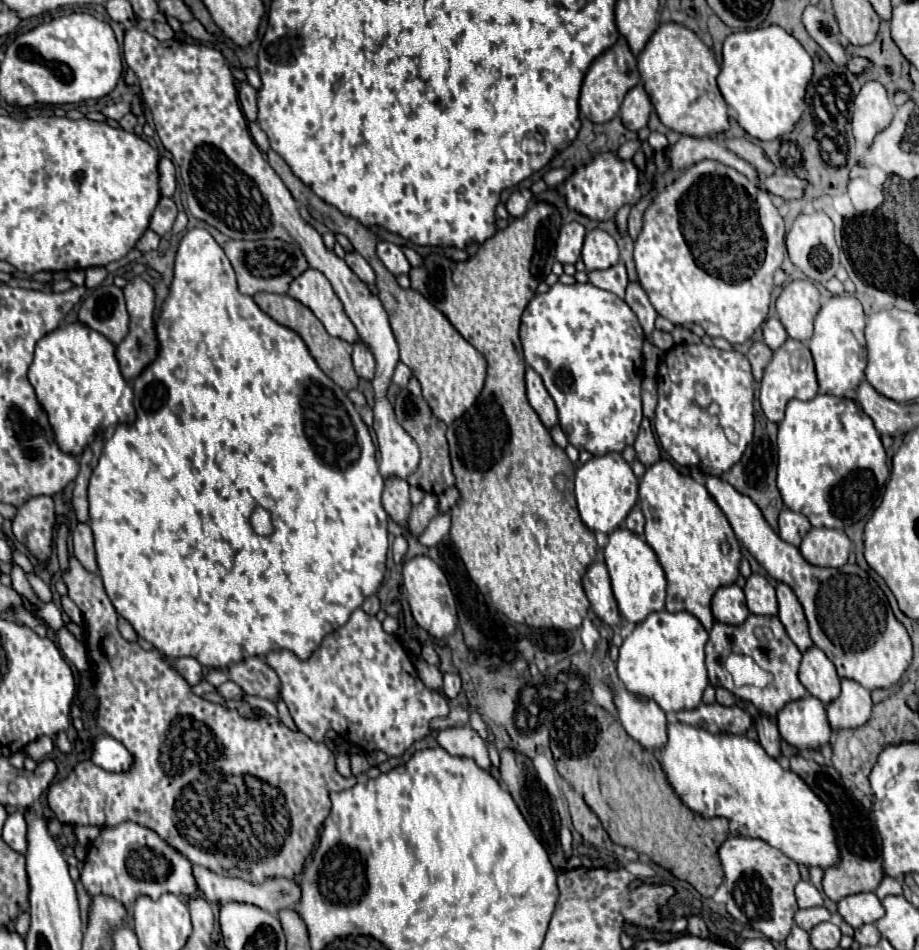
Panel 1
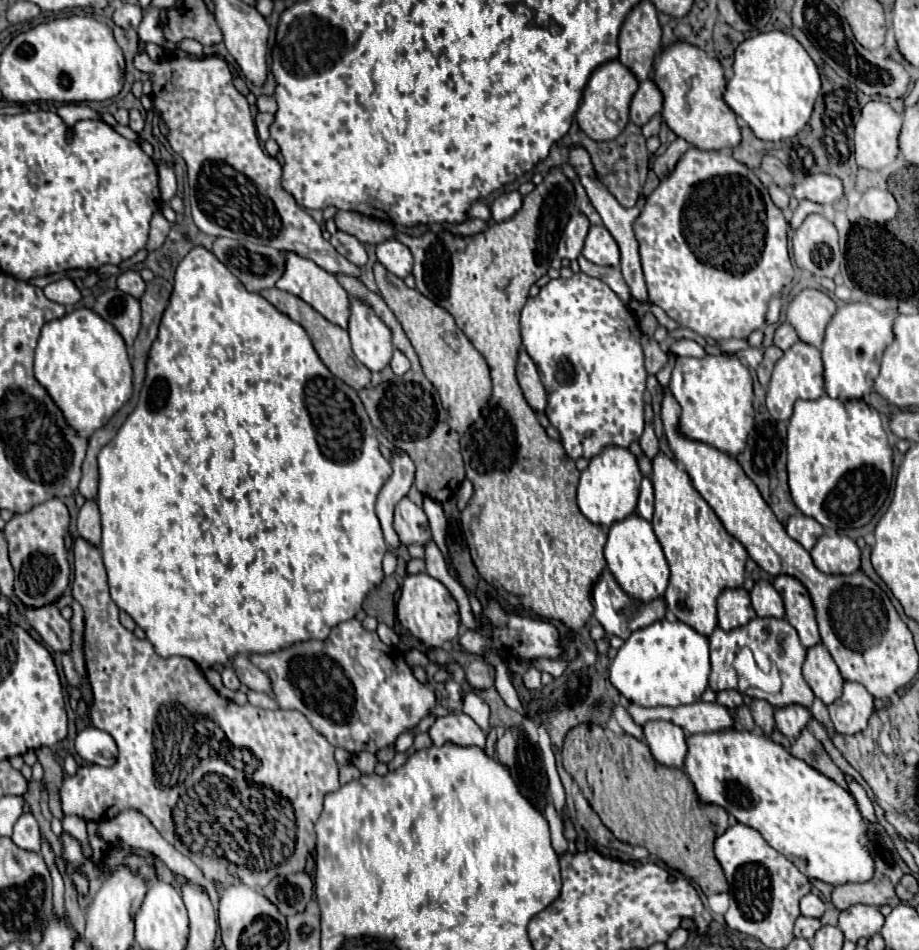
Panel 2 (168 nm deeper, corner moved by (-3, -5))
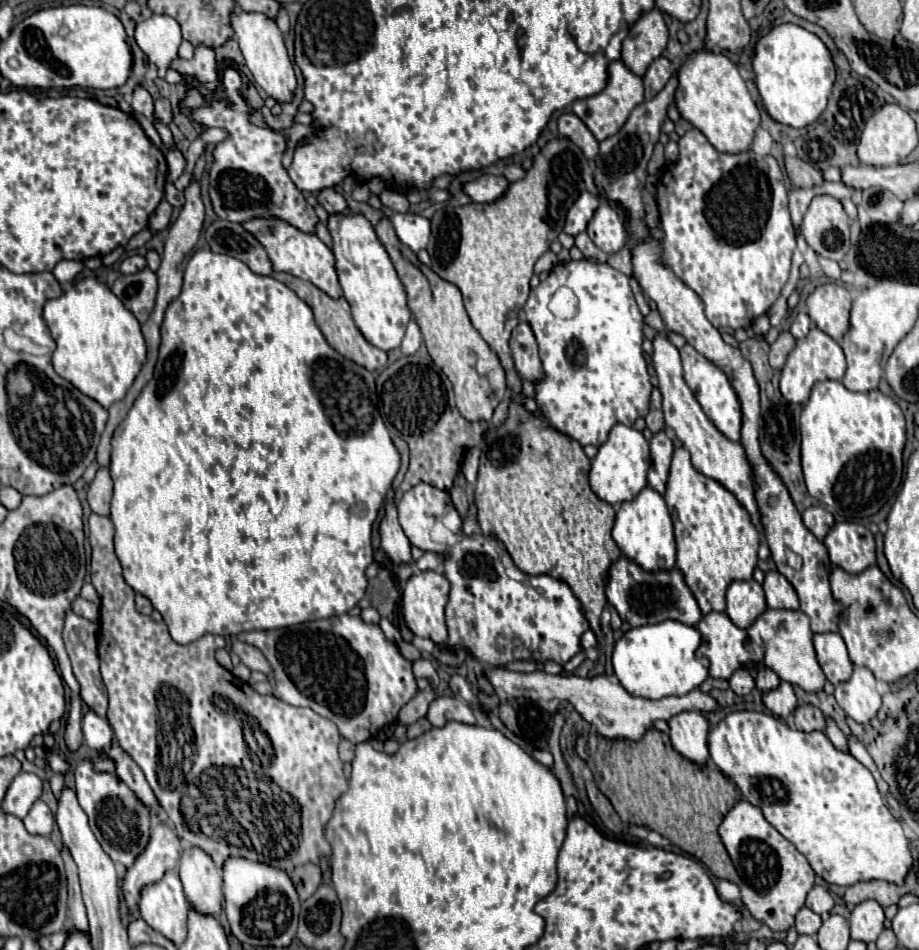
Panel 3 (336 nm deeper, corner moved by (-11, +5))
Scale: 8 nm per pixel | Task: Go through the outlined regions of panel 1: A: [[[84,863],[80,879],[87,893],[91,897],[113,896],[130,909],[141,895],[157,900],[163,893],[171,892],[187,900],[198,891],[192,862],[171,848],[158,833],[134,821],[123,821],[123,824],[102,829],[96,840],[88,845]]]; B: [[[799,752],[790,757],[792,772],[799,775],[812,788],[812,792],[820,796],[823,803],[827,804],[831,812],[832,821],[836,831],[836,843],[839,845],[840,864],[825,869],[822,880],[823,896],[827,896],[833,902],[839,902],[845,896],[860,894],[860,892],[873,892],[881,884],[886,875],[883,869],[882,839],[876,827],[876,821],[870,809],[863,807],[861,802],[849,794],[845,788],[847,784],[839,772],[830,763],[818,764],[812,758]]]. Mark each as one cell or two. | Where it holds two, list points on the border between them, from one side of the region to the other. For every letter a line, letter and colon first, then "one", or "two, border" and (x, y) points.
A: one
B: one

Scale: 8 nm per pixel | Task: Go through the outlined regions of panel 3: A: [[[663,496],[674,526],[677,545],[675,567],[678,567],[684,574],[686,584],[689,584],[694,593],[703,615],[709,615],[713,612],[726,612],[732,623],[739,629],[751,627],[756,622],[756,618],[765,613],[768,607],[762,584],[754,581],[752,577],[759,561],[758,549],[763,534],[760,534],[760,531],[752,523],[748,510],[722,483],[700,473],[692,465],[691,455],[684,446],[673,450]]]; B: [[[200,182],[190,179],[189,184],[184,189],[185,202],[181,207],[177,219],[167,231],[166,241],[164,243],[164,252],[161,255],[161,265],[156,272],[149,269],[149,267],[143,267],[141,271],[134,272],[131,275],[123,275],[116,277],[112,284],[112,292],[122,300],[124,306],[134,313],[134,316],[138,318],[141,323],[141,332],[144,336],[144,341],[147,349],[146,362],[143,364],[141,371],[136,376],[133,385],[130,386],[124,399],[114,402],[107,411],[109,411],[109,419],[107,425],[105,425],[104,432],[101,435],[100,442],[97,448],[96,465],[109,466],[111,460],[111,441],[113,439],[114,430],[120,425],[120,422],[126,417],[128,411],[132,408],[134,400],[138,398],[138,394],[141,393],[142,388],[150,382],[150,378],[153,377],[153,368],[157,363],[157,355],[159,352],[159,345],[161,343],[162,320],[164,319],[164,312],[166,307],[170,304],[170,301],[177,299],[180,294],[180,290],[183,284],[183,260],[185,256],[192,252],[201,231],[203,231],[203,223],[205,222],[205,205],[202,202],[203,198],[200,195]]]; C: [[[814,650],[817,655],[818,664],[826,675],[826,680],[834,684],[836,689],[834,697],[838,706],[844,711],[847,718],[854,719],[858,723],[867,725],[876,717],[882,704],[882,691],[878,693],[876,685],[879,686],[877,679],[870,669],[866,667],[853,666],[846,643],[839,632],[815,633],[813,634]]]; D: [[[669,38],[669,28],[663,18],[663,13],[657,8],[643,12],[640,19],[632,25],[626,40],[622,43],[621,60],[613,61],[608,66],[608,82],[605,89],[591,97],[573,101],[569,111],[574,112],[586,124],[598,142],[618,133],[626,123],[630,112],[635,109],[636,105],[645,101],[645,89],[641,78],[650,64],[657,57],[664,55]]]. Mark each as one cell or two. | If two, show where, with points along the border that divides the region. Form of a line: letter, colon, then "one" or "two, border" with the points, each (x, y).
A: two, border (752, 579), (734, 580), (727, 587), (724, 596), (725, 611)
B: two, border (156, 272), (157, 290), (155, 303), (148, 318), (141, 324)
C: two, border (853, 666), (849, 677), (835, 686)
D: two, border (621, 60), (627, 68), (641, 77)

